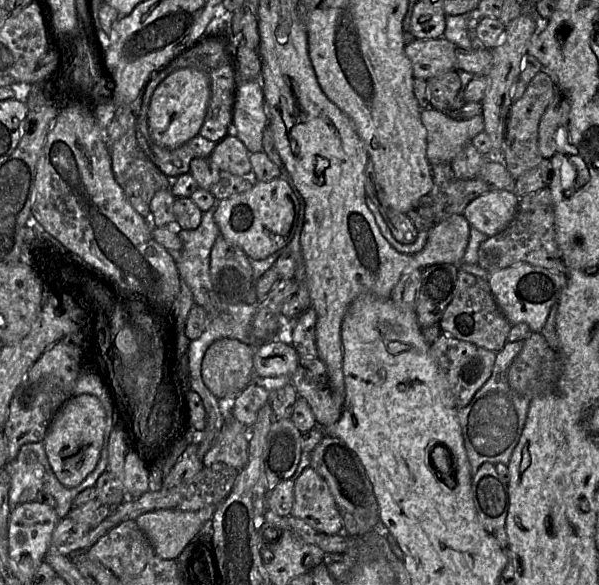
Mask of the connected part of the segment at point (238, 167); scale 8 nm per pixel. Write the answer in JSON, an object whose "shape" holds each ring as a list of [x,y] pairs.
{"shape":[[[227,135],[218,142],[210,157],[221,171],[252,177],[250,152],[236,136]]]}

